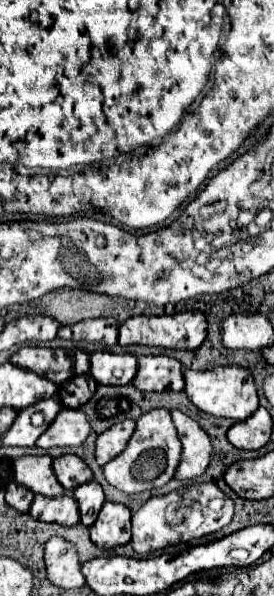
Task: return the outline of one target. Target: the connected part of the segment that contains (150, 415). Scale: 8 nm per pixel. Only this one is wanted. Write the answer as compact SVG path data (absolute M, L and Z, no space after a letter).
M153 409L137 419L137 429L129 439L129 445L125 447L123 453L119 453L103 467L103 473L113 487L125 493L141 493L163 487L175 475L179 457L181 457L181 441L169 409Z

